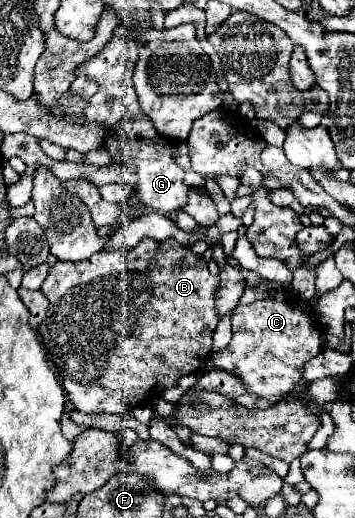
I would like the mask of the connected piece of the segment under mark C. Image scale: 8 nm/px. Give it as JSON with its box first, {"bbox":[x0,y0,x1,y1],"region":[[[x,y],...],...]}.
{"bbox":[211,300,323,398],"region":[[[257,300],[233,312],[233,338],[229,346],[211,354],[215,368],[237,376],[249,394],[259,398],[285,396],[301,382],[303,364],[323,350],[323,330],[293,300]]]}

